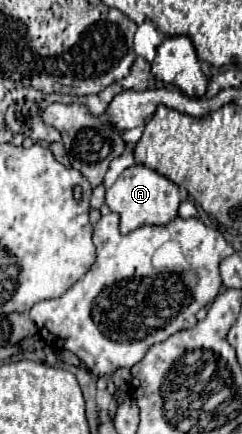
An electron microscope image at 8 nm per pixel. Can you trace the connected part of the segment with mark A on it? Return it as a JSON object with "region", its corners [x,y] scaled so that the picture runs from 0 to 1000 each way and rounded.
{"region":[[[587,378],[521,387],[496,410],[446,433],[438,470],[463,488],[496,493],[496,530],[529,539],[579,521],[678,521],[736,498],[744,475],[744,442],[736,429],[711,424],[694,410],[661,406],[645,392],[620,392]]]}

